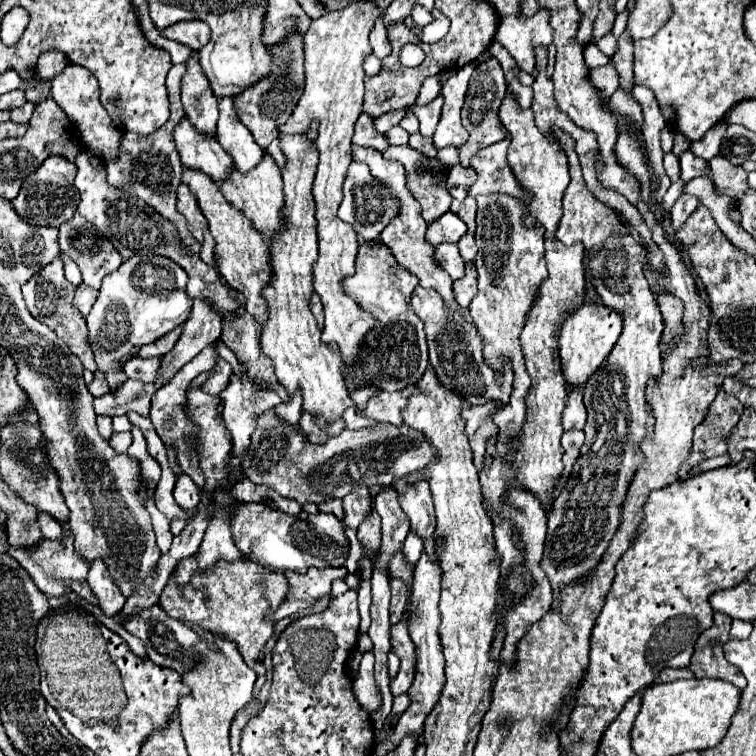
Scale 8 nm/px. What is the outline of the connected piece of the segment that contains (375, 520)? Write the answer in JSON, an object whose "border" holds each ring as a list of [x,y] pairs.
{"border":[[[372,510],[370,518],[366,518],[360,528],[358,528],[358,540],[364,546],[364,556],[362,558],[370,558],[368,552],[378,552],[380,550],[380,516],[376,514],[376,510]]]}

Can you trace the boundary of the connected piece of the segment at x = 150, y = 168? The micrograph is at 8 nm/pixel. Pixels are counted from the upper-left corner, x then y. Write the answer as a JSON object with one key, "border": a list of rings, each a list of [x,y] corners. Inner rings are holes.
{"border":[[[174,64],[170,74],[168,74],[166,86],[168,86],[168,96],[170,96],[170,120],[158,132],[152,132],[150,136],[138,136],[134,132],[126,132],[124,140],[122,140],[122,148],[120,148],[118,160],[114,164],[106,164],[106,170],[108,170],[108,184],[142,198],[160,216],[170,220],[178,228],[180,242],[190,252],[198,254],[202,246],[188,232],[186,218],[176,208],[176,190],[178,190],[178,186],[182,182],[182,164],[180,164],[180,154],[176,150],[172,134],[174,134],[174,128],[178,126],[178,122],[184,116],[184,108],[182,108],[182,102],[180,102],[180,88],[182,88],[184,74],[186,74],[186,64]]]}

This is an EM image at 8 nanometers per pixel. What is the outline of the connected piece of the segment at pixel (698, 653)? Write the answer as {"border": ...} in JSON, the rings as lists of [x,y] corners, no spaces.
{"border":[[[716,612],[714,614],[714,626],[702,632],[694,646],[694,654],[690,660],[690,670],[698,678],[720,678],[726,682],[732,682],[740,690],[746,686],[746,678],[742,672],[732,666],[722,652],[722,646],[728,642],[728,632],[730,632],[730,622],[732,618],[726,614]]]}

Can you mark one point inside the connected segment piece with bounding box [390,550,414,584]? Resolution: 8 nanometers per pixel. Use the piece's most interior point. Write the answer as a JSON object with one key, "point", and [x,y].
{"point":[399,567]}

